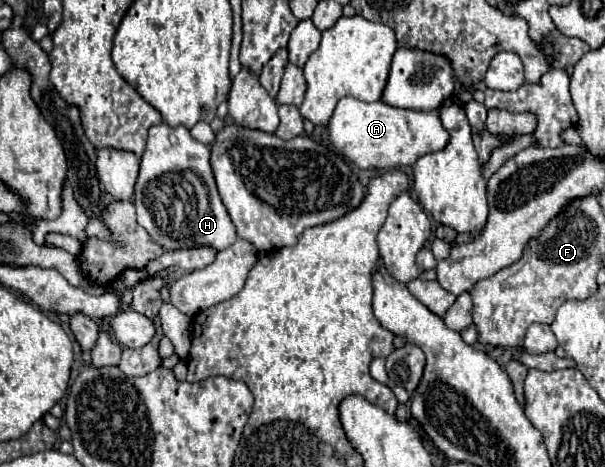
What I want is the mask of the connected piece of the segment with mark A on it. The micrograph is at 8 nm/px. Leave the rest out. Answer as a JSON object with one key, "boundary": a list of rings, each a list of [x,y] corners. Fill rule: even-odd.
{"boundary":[[[345,96],[339,100],[333,116],[327,122],[331,144],[359,168],[387,168],[395,170],[411,166],[419,154],[441,150],[447,144],[447,130],[439,122],[439,112],[415,112],[393,108],[385,102],[361,102]]]}

